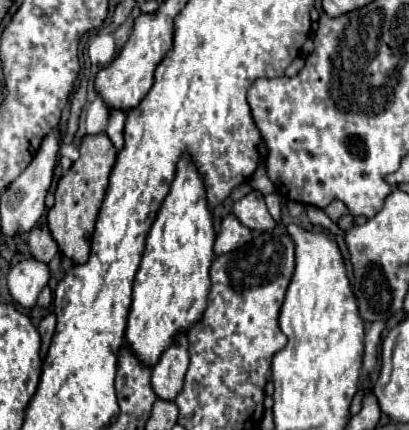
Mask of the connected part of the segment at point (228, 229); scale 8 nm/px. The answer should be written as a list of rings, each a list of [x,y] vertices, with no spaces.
[[[227,215],[221,223],[221,231],[215,239],[215,255],[225,255],[229,251],[235,251],[237,247],[243,247],[249,243],[251,231],[237,221],[235,215]]]

